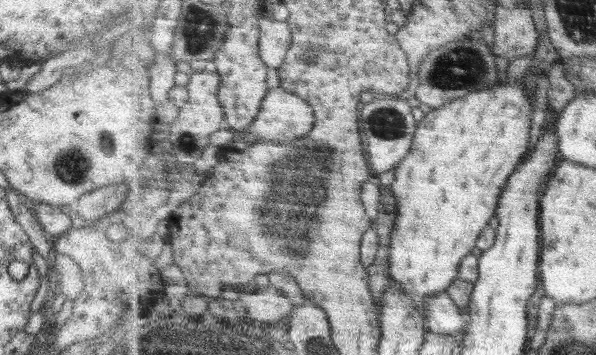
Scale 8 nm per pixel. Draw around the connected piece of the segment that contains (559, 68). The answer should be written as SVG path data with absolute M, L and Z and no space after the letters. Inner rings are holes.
M560 58L548 72L550 78L549 100L550 114L558 114L577 97L579 89L567 77L564 58Z

